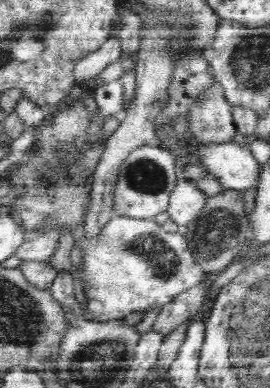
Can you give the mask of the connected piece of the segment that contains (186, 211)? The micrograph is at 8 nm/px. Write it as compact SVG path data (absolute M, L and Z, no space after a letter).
M180 178L171 192L166 211L175 223L187 226L203 211L207 198L191 180Z

